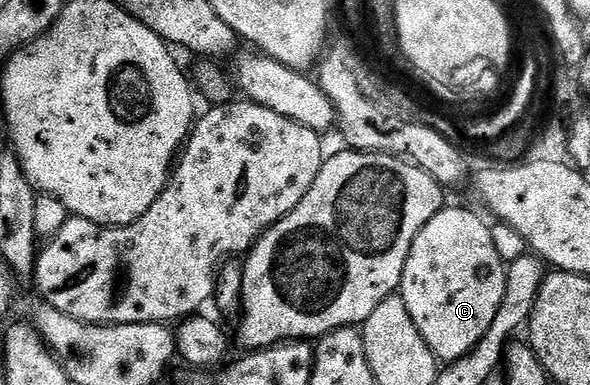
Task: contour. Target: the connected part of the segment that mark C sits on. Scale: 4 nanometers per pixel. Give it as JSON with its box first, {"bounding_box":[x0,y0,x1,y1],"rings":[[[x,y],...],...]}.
{"bounding_box":[398,204,507,364],"rings":[[[448,204],[418,232],[410,256],[406,256],[398,293],[406,304],[406,312],[410,312],[410,320],[414,320],[418,332],[422,332],[422,340],[426,340],[437,360],[447,364],[465,358],[478,340],[490,332],[490,324],[494,324],[494,316],[498,316],[498,308],[502,308],[506,296],[507,275],[506,263],[498,256],[498,248],[494,248],[492,226],[484,223],[474,211]]]}

